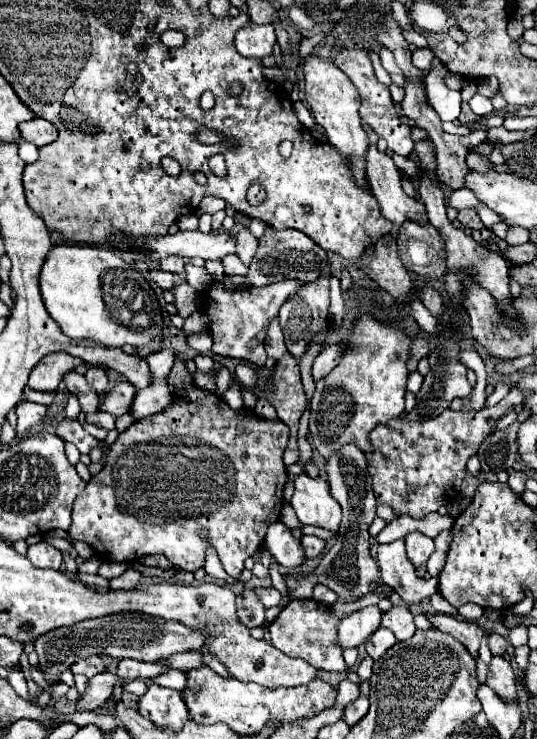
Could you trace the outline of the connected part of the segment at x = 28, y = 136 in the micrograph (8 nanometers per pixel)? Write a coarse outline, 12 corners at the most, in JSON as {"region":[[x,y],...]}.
{"region":[[43,118],[21,122],[23,140],[37,148],[57,140],[57,128]]}

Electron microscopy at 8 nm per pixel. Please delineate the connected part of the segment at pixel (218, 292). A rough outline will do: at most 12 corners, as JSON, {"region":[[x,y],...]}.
{"region":[[301,288],[203,292],[211,352],[265,366],[265,336],[281,304]]}

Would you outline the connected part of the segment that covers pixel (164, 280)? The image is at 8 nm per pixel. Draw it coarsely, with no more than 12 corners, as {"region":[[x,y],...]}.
{"region":[[157,268],[151,270],[151,280],[159,288],[173,288],[175,276]]}

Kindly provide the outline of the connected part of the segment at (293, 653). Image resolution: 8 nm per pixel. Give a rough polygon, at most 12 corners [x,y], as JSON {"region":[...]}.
{"region":[[291,600],[271,644],[317,670],[345,672],[337,622],[315,600]]}

